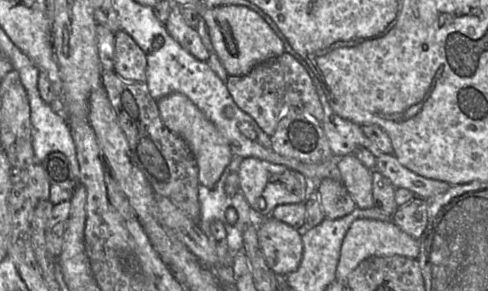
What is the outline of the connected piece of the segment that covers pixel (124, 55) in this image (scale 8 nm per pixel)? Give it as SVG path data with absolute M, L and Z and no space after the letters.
M124 30L114 34L114 71L124 81L145 82L147 61L144 52Z

